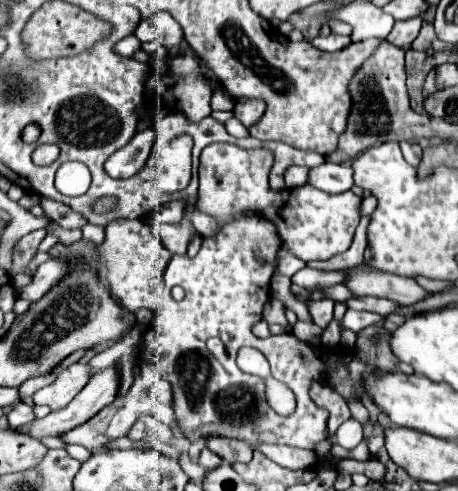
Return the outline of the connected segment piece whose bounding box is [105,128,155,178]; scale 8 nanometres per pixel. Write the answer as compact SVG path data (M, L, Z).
M147 128L143 132L137 132L129 140L129 144L125 144L123 148L119 148L117 152L113 152L107 158L105 172L111 178L129 178L129 176L137 174L145 166L149 154L151 154L153 142L155 142L153 128Z

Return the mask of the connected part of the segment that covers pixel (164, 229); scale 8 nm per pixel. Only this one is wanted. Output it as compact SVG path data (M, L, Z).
M183 218L179 224L157 222L157 224L153 224L153 232L163 240L165 248L171 254L185 254L187 242L195 234L195 228L193 228L193 224L189 220Z

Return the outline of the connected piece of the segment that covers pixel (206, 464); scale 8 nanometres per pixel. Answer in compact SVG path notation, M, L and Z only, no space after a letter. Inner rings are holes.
M203 448L201 450L201 456L199 456L199 464L207 470L207 468L217 468L219 464L221 464L221 458L215 454L215 452L211 452L209 448Z

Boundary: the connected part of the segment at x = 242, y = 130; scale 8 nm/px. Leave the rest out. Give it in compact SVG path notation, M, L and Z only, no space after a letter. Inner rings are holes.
M231 118L229 122L225 122L225 128L235 138L247 138L249 136L249 130L243 124L239 124L239 120L235 120L235 118Z

